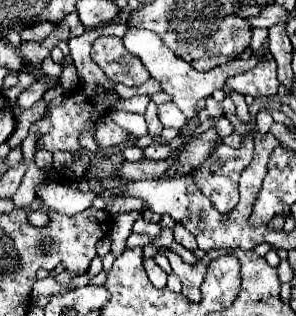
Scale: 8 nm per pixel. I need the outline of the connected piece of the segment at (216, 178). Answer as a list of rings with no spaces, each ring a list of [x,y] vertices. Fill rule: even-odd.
[[[247,132],[239,148],[215,149],[204,164],[193,172],[199,190],[219,212],[231,212],[239,202],[237,180],[253,158],[253,136]]]

